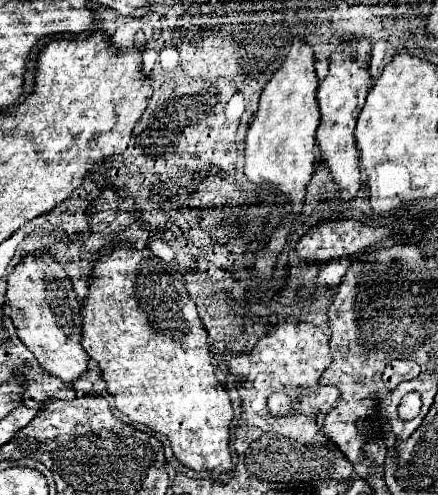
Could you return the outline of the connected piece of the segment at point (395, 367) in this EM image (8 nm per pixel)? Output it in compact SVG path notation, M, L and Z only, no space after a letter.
M392 360L384 370L384 384L394 390L402 380L412 380L420 374L420 366L410 360Z

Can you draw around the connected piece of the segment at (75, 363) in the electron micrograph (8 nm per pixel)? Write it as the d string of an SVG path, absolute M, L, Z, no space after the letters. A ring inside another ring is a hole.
M40 250L38 254L30 254L8 274L6 304L10 308L10 318L18 330L18 338L36 356L44 372L58 376L66 386L74 386L74 382L82 378L84 372L88 372L90 358L80 344L82 306L76 300L72 286L69 291L60 288L60 281L66 278L68 279L64 268L52 258L50 252Z

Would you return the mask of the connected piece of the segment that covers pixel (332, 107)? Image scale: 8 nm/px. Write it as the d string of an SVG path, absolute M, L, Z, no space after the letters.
M354 38L354 46L338 48L330 56L330 72L326 80L318 86L318 108L320 108L320 126L316 132L320 160L330 170L336 186L340 188L340 202L348 202L356 196L362 186L362 174L356 164L356 146L354 146L354 126L362 110L364 98L370 88L370 42L366 38Z

